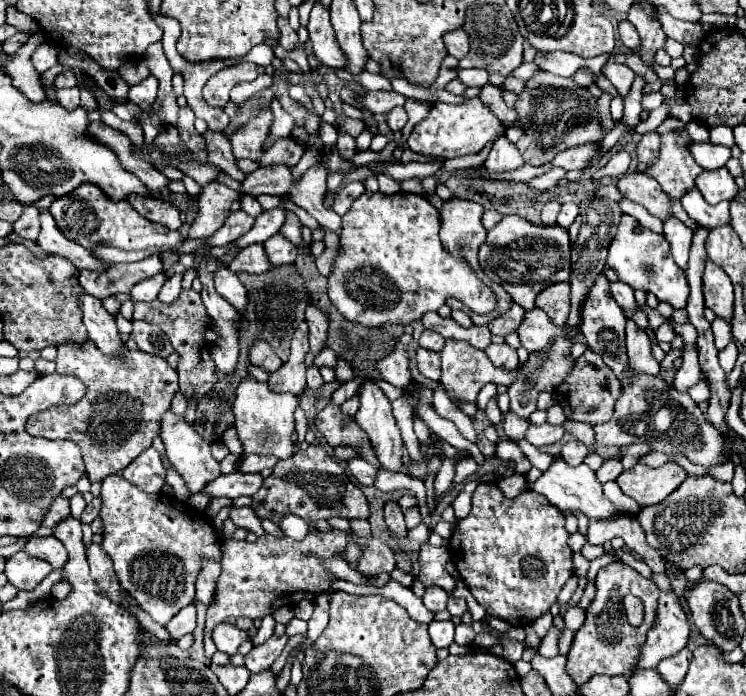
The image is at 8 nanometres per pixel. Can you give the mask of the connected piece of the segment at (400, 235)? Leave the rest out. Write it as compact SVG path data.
M366 191L342 217L340 245L342 253L334 261L334 269L328 277L328 295L334 307L348 319L366 327L380 327L386 323L409 325L420 320L428 311L438 311L448 297L456 297L468 309L478 315L488 315L496 309L496 295L486 287L478 275L468 267L466 259L452 255L440 241L440 213L422 195L414 193L370 193Z

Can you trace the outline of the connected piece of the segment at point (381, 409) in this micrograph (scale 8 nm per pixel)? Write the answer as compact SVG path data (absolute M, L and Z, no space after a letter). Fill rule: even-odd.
M366 379L360 387L360 409L356 413L356 425L366 431L374 451L376 451L376 457L378 457L378 463L380 463L380 469L384 471L402 471L404 467L404 439L400 435L400 429L396 425L396 419L392 415L392 407L390 407L390 401L384 397L384 393L372 383L372 379Z

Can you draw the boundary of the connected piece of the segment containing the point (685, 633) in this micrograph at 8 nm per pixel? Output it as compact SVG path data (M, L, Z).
M660 591L656 607L656 623L648 631L646 645L642 647L638 667L656 669L658 661L670 657L686 647L690 637L688 615L674 591Z

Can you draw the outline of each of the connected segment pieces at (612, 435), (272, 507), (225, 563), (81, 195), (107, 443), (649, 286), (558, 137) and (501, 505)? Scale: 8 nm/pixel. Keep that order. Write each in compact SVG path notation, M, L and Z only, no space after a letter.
M634 377L632 383L622 381L622 395L616 401L616 411L612 419L600 427L594 427L596 439L604 445L632 445L632 443L648 443L654 451L660 453L682 453L690 459L694 465L710 467L710 465L722 465L724 459L730 458L724 454L724 439L720 437L720 431L714 429L710 421L704 419L698 405L690 399L690 395L678 393L678 391L666 391L664 379L658 377Z
M308 445L308 449L298 451L290 459L278 461L272 469L272 475L252 497L252 509L260 519L270 519L276 525L280 525L282 517L286 515L302 517L312 527L318 521L328 521L332 517L342 517L348 521L366 521L370 517L370 503L366 495L350 481L344 467L320 445Z
M332 529L330 533L318 533L318 535L308 533L308 537L304 541L294 541L290 537L276 539L272 535L258 537L256 543L236 541L236 539L224 541L222 543L222 575L220 575L218 585L216 585L216 599L208 607L208 613L206 613L204 637L210 637L212 627L216 627L218 623L226 621L228 617L262 619L266 615L272 615L282 605L296 605L300 599L314 601L316 595L326 593L328 587L330 587L330 581L336 579L330 571L326 571L318 563L318 557L332 557L334 553L344 553L344 549L346 549L346 535L342 531L338 531L338 529Z
M82 183L80 187L76 187L76 191L72 191L72 195L56 197L50 205L50 213L56 225L60 227L60 231L68 235L68 239L76 241L86 249L112 245L124 251L140 251L150 247L172 251L180 247L184 241L178 231L170 231L166 227L160 227L140 217L140 213L128 203L128 199L120 199L112 203L112 199L108 199L108 195L104 195L104 191L100 191L100 187L94 187L92 183Z
M90 339L84 343L62 343L58 347L56 371L78 377L86 385L86 395L74 405L40 411L26 423L30 435L74 441L82 449L90 481L102 481L108 475L122 473L152 445L152 439L160 433L160 419L170 409L178 391L178 373L166 359L126 345L122 351L126 351L126 365L120 357L100 353Z
M622 215L618 233L608 247L606 265L612 271L616 271L618 281L628 283L632 289L642 289L646 293L654 293L660 301L668 301L674 309L686 307L686 299L690 295L688 279L686 279L684 269L680 269L676 265L676 261L672 259L668 241L664 239L664 235L642 227L634 217Z
M538 71L534 77L526 81L530 91L520 93L516 101L516 109L520 111L520 119L528 123L528 131L516 143L524 161L532 167L540 167L550 163L558 153L578 147L584 141L596 141L600 135L596 97L588 93L588 89L578 87L572 79L552 75L548 71Z
M480 483L476 487L472 495L472 511L464 519L456 521L448 551L472 597L490 617L498 617L514 627L528 627L554 605L560 589L574 575L572 551L566 543L570 533L564 523L566 515L552 507L544 495L536 495L536 491L524 489L518 497L508 499L496 483Z

